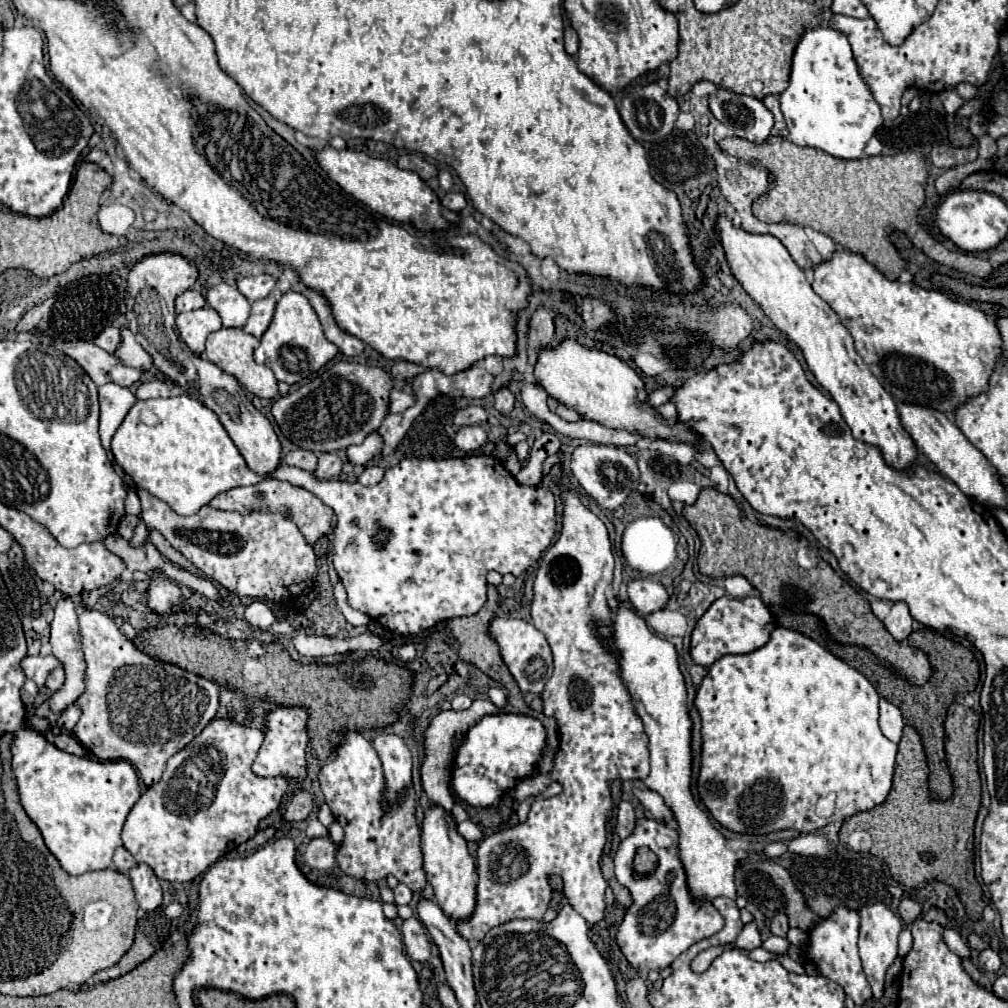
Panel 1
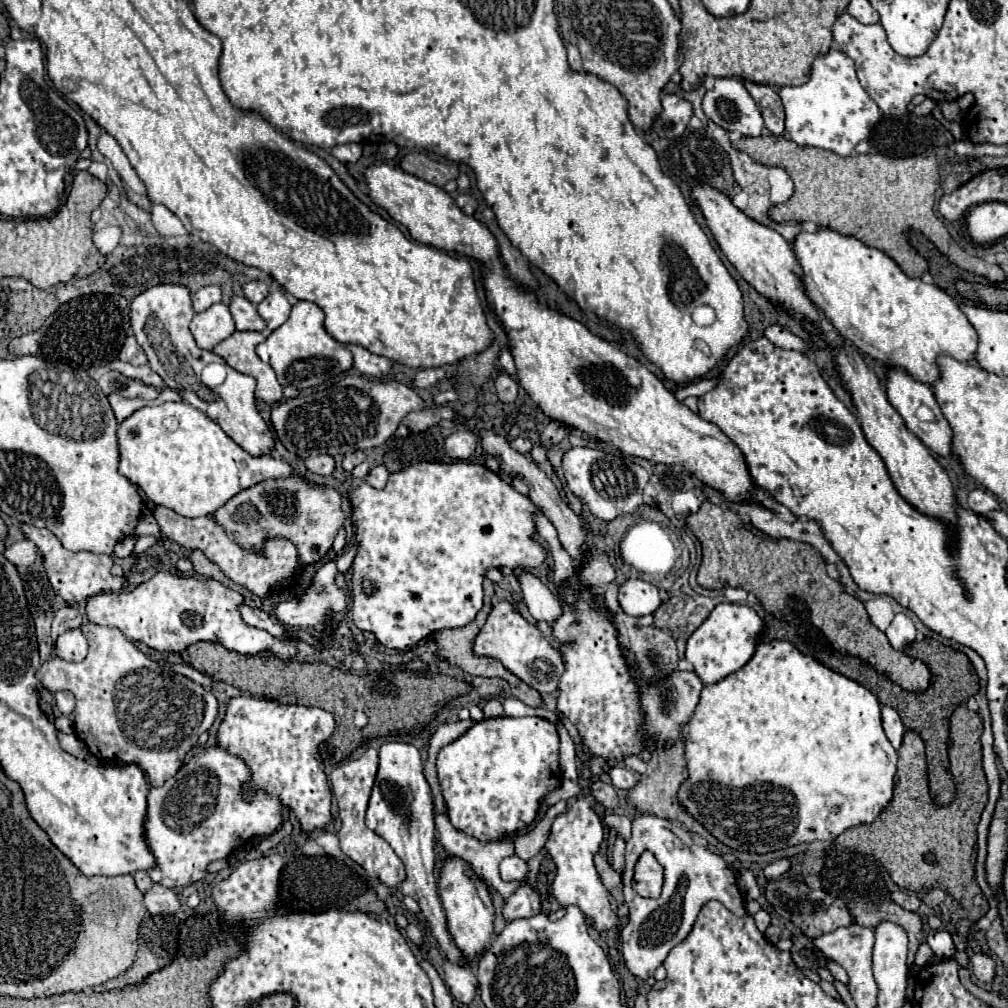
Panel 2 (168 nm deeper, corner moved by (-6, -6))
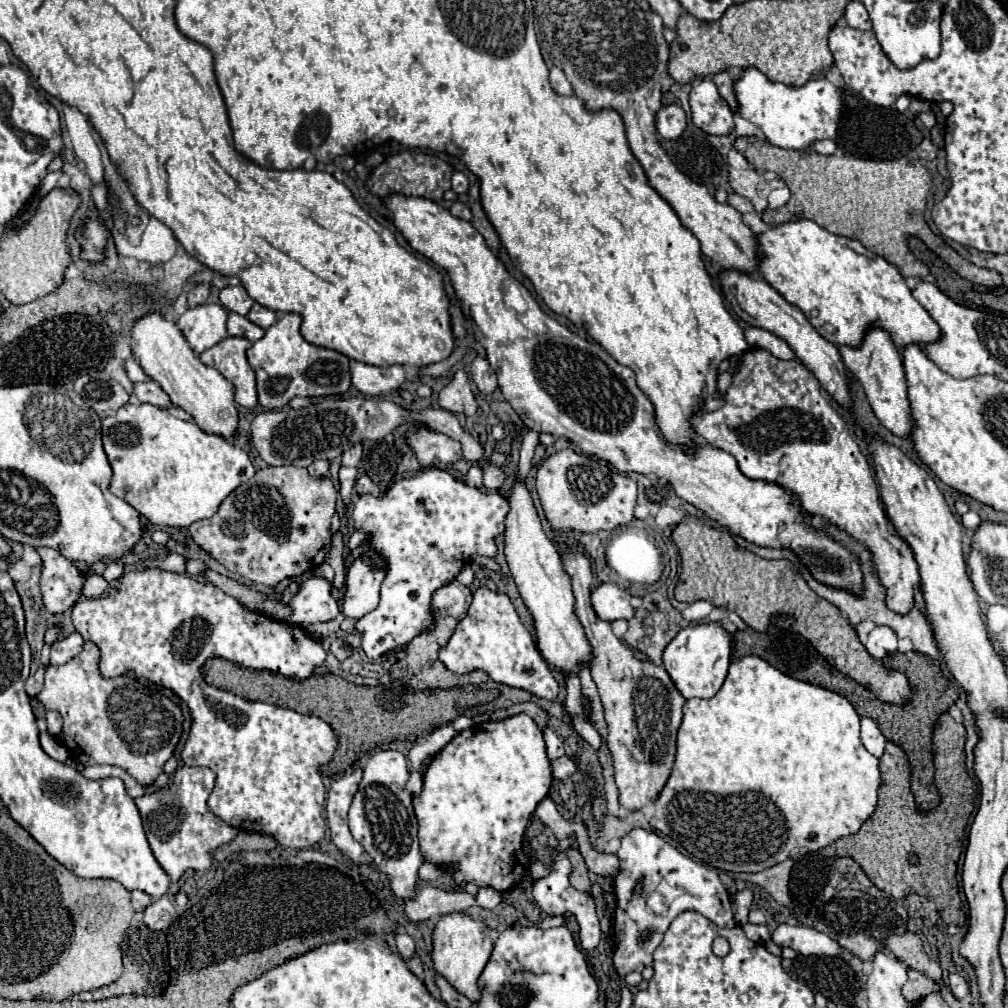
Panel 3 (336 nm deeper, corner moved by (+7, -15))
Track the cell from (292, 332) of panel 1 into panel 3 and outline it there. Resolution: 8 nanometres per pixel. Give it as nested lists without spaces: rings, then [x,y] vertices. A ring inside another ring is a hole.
[[[283,314],[283,318],[279,318],[265,336],[247,350],[247,360],[257,374],[257,396],[263,408],[277,410],[287,406],[295,396],[337,396],[351,388],[351,358],[337,350],[309,344],[301,336],[299,324],[299,314]]]

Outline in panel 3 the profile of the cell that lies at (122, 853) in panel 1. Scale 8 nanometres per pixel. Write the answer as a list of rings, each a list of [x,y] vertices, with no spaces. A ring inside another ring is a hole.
[[[133,890],[133,892],[131,892],[131,902],[133,902],[133,908],[135,908],[137,912],[143,912],[143,910],[151,904],[151,896],[147,896],[147,894],[141,892],[141,890]]]

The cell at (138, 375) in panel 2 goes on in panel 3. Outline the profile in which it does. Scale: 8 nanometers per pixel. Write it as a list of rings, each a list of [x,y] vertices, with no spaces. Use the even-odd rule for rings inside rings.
[[[153,380],[143,382],[143,384],[135,384],[135,396],[139,398],[139,402],[149,402],[159,408],[173,408],[175,406],[169,400],[169,396],[163,392],[163,388],[159,388],[159,384],[155,384]]]

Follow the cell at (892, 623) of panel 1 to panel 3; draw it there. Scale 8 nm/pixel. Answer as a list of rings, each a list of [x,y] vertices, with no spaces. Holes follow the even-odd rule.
[[[875,626],[869,632],[865,648],[875,660],[883,660],[887,654],[893,654],[897,650],[897,634],[889,626]]]

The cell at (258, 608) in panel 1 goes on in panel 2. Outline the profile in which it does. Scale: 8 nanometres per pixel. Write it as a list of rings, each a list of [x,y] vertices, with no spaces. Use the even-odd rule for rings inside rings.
[[[334,561],[322,565],[300,601],[284,601],[274,609],[274,617],[278,619],[278,623],[286,627],[316,627],[324,623],[328,611],[344,613],[348,597],[336,587],[334,575]]]

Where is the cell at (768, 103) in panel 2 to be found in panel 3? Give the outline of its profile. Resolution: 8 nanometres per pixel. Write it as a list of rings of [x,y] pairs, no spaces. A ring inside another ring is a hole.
[[[719,72],[713,76],[713,82],[719,88],[719,94],[725,98],[725,102],[731,106],[731,110],[737,110],[737,102],[735,102],[735,94],[733,94],[733,76],[729,72]]]

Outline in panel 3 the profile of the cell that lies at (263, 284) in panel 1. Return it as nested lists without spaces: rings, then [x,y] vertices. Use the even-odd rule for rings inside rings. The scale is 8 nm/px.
[[[227,286],[227,288],[223,288],[221,294],[219,294],[219,300],[227,310],[237,312],[241,316],[247,316],[249,308],[253,306],[253,298],[247,294],[247,290],[243,286]]]

